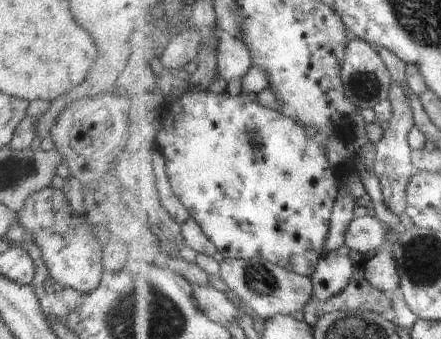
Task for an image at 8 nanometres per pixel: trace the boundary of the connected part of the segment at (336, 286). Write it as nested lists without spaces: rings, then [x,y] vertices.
[[[348,246],[341,247],[324,256],[318,264],[312,278],[314,295],[322,304],[345,291],[356,275],[357,265],[353,264],[350,251]]]

